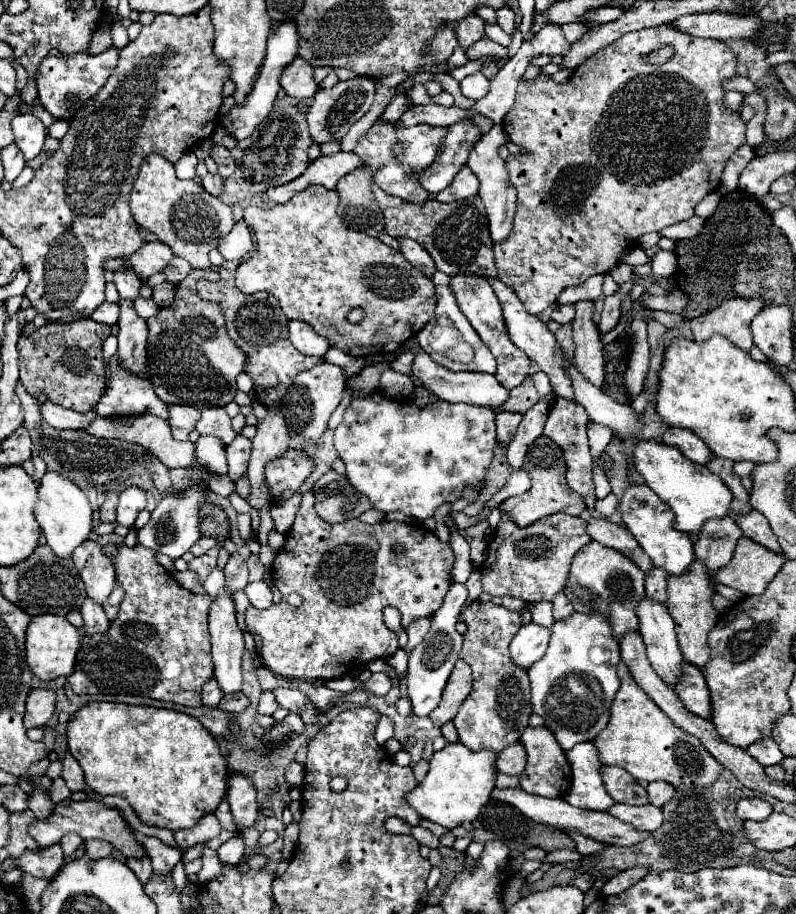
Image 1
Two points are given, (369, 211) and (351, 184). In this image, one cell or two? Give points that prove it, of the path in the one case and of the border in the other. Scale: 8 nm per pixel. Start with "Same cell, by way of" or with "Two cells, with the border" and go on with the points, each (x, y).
Same cell, by way of (360, 198)

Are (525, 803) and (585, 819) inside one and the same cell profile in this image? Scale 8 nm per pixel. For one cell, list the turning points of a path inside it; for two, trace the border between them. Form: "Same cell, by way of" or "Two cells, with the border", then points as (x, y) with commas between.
Same cell, by way of (560, 808)

